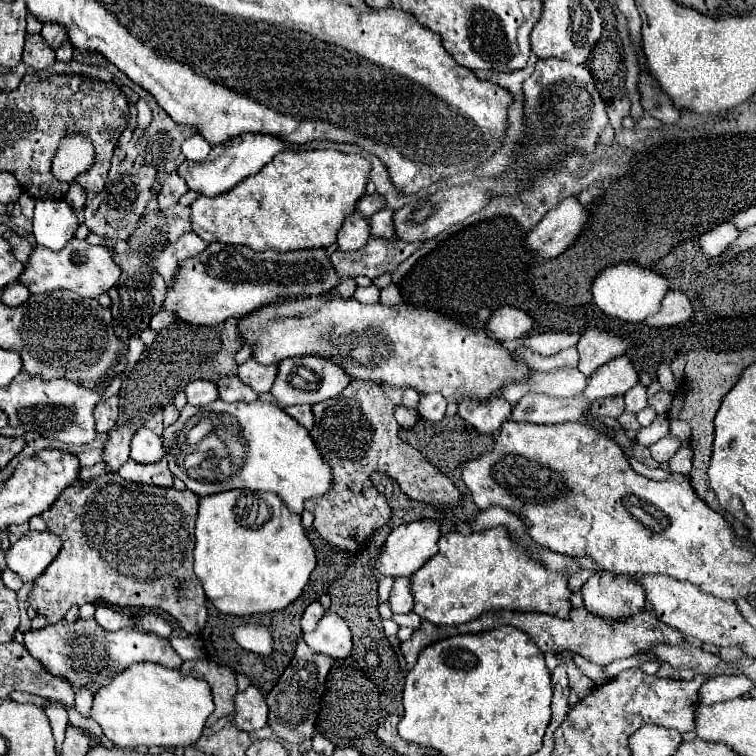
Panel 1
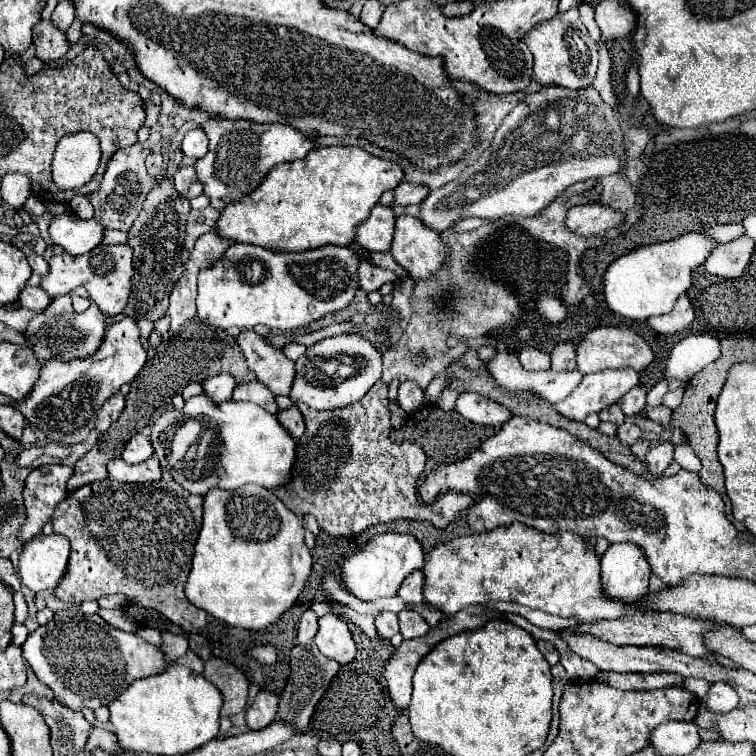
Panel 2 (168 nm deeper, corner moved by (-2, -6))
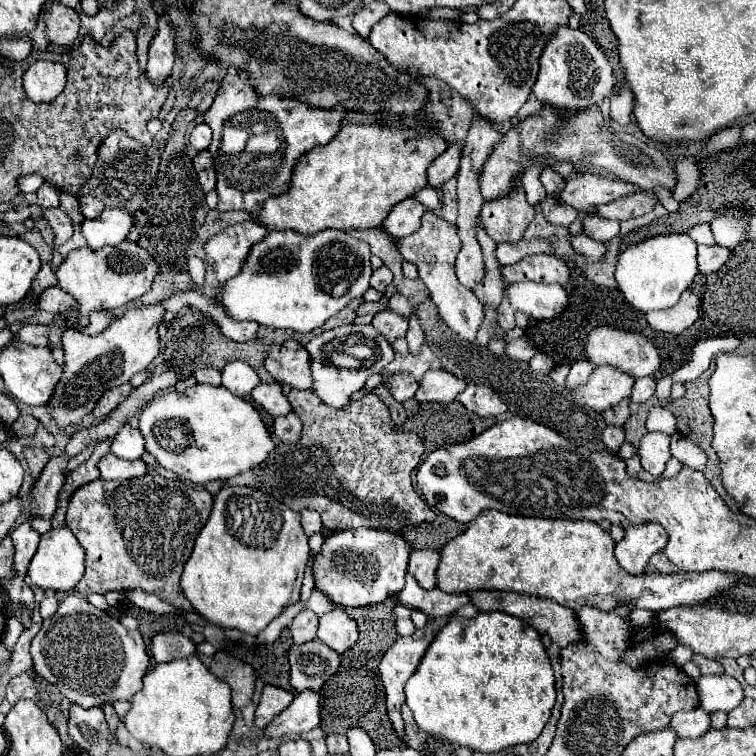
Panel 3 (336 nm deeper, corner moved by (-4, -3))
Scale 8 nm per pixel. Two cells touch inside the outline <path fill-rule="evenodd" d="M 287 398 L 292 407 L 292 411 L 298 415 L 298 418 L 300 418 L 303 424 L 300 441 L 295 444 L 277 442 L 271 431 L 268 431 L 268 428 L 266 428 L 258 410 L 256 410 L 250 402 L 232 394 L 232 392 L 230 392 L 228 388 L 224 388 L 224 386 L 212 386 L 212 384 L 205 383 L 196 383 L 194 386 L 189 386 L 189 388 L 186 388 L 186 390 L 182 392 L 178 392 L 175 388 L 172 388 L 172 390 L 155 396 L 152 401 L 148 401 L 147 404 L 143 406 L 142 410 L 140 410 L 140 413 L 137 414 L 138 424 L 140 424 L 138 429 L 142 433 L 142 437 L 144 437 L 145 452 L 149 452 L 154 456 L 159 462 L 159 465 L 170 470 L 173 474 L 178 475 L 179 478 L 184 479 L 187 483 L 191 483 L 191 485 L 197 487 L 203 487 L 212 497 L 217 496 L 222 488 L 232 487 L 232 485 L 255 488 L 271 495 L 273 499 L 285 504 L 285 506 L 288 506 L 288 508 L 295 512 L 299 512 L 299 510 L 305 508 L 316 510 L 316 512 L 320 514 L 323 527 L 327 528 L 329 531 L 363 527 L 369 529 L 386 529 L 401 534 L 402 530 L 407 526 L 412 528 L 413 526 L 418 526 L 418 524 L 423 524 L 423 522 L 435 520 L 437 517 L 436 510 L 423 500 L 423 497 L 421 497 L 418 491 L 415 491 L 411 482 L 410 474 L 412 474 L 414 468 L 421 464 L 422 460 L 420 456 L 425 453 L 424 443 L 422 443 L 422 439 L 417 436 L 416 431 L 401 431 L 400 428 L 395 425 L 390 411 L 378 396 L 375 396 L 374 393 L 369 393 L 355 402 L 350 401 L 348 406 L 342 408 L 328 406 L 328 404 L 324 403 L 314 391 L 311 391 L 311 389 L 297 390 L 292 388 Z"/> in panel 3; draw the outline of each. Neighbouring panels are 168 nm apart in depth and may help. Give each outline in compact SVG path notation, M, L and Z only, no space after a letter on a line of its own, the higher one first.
M196 383L182 392L172 388L148 401L137 414L137 418L140 424L138 429L145 441L145 452L154 456L163 468L197 487L203 487L203 484L212 480L229 480L257 467L266 461L266 457L278 443L266 428L258 410L250 402L232 394L228 388L221 385Z
M292 388L287 395L287 398L292 407L292 411L298 415L298 418L300 418L301 423L303 424L300 441L295 444L283 444L278 442L276 447L274 447L272 452L266 457L266 461L261 462L257 467L247 470L247 472L237 474L229 480L212 480L207 484L203 484L203 488L208 491L212 497L217 496L222 488L232 487L232 485L255 488L271 495L273 499L285 504L285 506L288 506L288 508L295 512L299 512L299 510L305 508L316 510L316 512L320 514L323 527L327 528L329 531L349 530L352 528L363 527L369 529L386 529L401 534L402 530L407 526L412 528L413 526L418 526L418 524L423 524L423 522L425 523L435 520L437 517L436 510L423 500L423 497L421 497L418 491L415 491L411 482L410 474L412 474L414 468L421 464L422 460L420 456L425 453L424 443L422 443L422 439L417 436L416 431L401 431L400 428L395 425L390 415L390 411L378 396L375 396L374 393L369 393L355 402L350 401L348 406L342 408L328 406L328 404L324 403L314 391L311 391L311 389L297 390Z

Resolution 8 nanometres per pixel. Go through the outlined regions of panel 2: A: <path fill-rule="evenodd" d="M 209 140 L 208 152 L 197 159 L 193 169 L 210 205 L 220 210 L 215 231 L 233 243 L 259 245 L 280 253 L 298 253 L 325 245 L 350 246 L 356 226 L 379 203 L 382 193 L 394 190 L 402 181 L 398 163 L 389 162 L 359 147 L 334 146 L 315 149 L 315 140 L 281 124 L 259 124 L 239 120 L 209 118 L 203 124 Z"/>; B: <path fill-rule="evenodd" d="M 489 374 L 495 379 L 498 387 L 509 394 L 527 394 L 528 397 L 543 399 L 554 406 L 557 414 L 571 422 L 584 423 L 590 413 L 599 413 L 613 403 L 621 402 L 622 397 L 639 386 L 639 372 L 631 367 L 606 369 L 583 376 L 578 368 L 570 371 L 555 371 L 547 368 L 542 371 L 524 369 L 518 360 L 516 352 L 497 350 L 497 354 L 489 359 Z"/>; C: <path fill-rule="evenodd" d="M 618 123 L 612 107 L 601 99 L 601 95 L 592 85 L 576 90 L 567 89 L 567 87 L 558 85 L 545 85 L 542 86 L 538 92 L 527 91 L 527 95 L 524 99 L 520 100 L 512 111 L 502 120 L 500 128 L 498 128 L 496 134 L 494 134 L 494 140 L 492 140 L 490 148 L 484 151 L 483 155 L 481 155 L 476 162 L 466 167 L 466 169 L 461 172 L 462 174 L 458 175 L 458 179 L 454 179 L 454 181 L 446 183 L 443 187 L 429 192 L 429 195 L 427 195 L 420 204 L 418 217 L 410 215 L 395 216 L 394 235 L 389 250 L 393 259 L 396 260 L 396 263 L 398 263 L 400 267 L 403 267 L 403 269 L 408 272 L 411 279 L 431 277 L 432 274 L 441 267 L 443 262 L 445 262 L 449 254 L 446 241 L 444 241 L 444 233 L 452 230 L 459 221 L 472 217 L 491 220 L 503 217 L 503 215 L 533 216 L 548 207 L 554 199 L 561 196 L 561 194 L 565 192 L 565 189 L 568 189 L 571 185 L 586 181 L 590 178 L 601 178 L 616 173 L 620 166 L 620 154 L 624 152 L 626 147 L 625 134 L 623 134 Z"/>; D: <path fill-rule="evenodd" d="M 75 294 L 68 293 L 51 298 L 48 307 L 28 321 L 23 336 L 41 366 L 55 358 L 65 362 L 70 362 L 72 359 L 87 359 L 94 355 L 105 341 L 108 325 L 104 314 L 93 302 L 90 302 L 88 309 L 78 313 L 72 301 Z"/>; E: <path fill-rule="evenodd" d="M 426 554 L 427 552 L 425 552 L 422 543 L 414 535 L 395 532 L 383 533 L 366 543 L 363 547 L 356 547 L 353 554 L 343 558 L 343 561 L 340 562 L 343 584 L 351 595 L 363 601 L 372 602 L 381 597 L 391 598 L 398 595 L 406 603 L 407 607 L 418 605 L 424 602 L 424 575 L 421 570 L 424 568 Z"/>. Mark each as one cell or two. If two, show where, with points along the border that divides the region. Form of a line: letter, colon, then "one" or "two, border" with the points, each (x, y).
A: two, border (313, 147), (302, 159), (276, 164), (251, 191), (233, 202), (228, 202), (220, 210)
B: two, border (583, 376), (569, 394), (553, 405)
C: two, border (417, 218), (432, 230), (443, 235)
D: one
E: two, border (420, 570), (414, 570), (401, 583), (397, 589), (397, 594)

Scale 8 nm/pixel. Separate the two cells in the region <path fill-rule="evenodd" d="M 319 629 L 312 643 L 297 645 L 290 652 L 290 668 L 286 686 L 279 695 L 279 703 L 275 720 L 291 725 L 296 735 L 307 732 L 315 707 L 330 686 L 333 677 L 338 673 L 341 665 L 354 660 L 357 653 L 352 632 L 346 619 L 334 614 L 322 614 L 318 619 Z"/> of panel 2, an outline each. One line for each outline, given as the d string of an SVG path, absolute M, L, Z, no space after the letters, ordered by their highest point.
M322 614L318 619L319 629L314 636L314 644L328 659L346 665L354 660L357 653L352 632L346 619L334 614Z
M297 642L290 652L289 676L282 694L279 695L275 720L291 725L296 735L307 732L318 701L324 696L324 692L330 686L332 678L336 676L340 667L337 661L322 655L314 642L308 645Z

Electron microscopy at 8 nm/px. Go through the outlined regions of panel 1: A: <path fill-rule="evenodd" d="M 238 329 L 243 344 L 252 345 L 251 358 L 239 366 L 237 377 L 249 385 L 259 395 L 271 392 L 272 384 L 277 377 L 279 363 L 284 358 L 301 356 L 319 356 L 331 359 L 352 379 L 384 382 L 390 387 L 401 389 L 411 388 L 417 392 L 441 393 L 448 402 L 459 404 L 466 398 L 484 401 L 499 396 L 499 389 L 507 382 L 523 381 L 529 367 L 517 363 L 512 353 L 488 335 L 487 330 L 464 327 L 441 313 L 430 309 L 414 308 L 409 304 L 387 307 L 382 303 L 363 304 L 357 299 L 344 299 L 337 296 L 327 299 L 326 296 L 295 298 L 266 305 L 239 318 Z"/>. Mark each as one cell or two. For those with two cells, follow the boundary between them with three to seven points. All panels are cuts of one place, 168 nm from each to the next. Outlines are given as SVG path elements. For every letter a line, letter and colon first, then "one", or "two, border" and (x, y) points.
A: two, border (251, 358), (253, 357), (266, 365), (276, 362), (278, 364)

